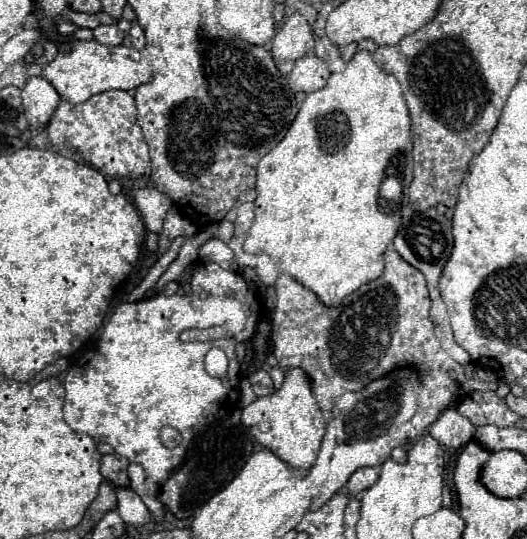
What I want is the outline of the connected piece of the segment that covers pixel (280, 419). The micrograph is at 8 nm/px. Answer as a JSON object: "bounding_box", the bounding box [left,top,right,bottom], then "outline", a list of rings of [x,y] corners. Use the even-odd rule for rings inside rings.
{"bounding_box":[241,366,325,472],"outline":[[[297,366],[285,370],[285,380],[275,394],[257,398],[253,404],[243,408],[241,420],[257,438],[257,442],[271,448],[285,462],[297,468],[297,472],[303,472],[315,462],[321,438],[325,436],[325,412],[315,398],[311,376]]]}

